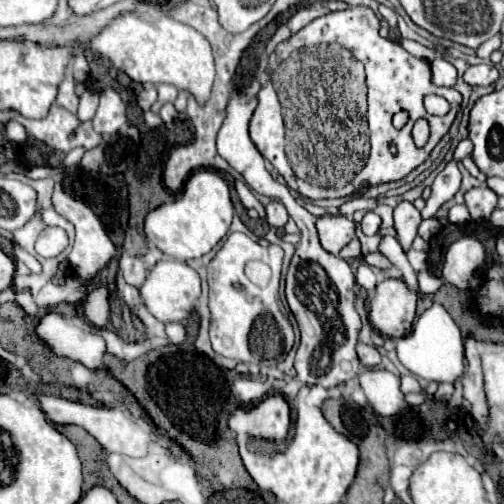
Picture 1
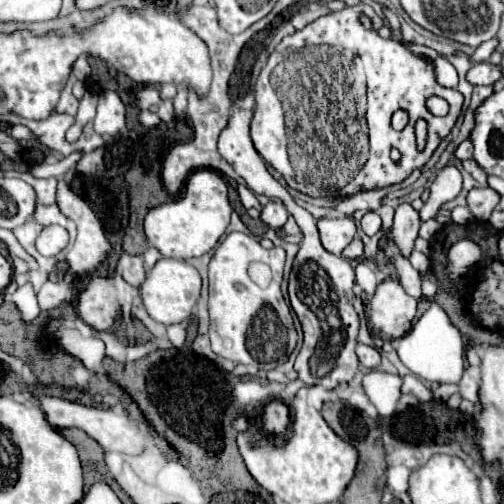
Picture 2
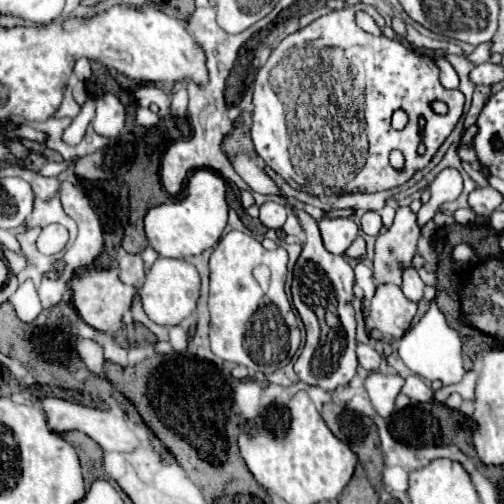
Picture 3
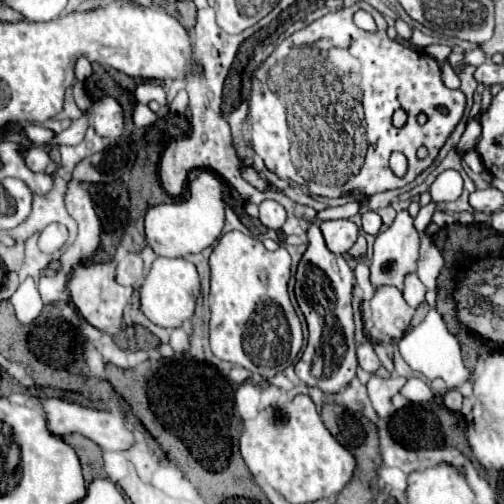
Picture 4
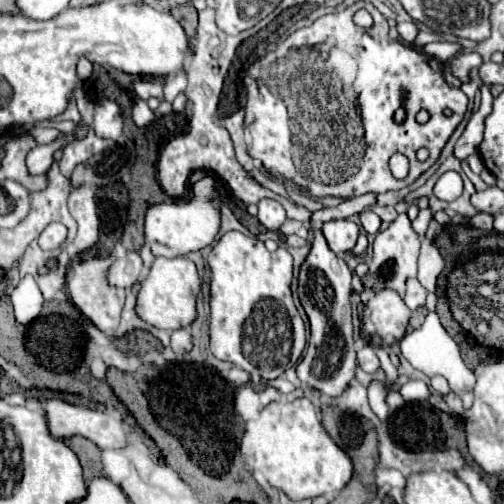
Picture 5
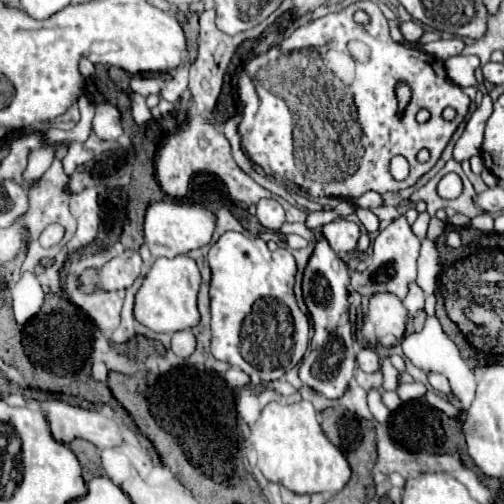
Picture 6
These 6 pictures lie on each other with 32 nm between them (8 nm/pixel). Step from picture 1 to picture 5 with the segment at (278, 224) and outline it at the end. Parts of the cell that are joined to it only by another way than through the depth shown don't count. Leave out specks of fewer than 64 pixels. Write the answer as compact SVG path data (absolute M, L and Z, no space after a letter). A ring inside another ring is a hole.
M260 200L258 202L258 220L268 230L280 230L280 226L286 220L286 212L276 200Z

